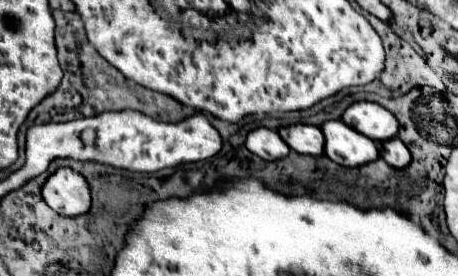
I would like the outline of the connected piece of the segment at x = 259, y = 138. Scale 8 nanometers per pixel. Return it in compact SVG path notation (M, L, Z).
M254 129L246 139L248 151L258 155L264 161L278 161L288 155L288 145L282 141L282 137L272 129Z

